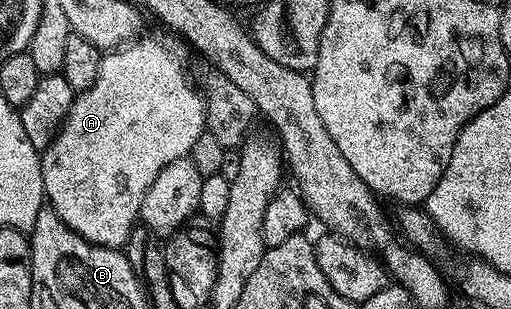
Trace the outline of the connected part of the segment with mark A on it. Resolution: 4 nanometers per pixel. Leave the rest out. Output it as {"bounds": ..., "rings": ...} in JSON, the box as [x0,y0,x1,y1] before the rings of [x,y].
{"bounds":[41,35,207,248],"rings":[[[145,35],[135,37],[129,43],[107,50],[103,54],[100,61],[100,73],[96,73],[96,81],[88,90],[75,94],[74,104],[68,109],[68,117],[62,122],[62,128],[54,135],[54,139],[46,146],[46,150],[41,152],[42,180],[46,190],[45,202],[49,210],[58,214],[60,221],[64,221],[64,225],[68,225],[68,229],[72,229],[80,237],[105,247],[125,248],[126,242],[130,239],[130,230],[139,222],[142,202],[152,181],[156,181],[159,173],[172,161],[187,158],[192,145],[196,145],[196,137],[200,137],[207,130],[206,100],[203,99],[203,92],[199,88],[197,91],[192,84],[186,83],[186,55],[176,43],[178,41],[175,38],[165,39],[162,35]]]}

